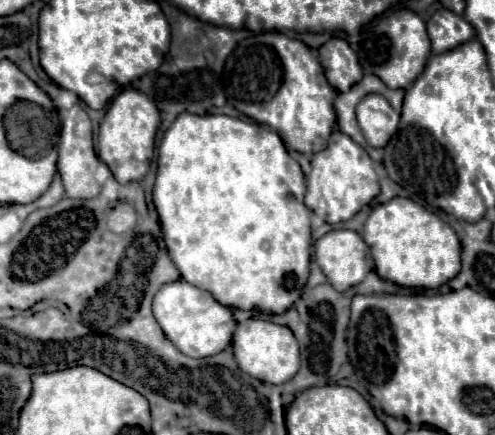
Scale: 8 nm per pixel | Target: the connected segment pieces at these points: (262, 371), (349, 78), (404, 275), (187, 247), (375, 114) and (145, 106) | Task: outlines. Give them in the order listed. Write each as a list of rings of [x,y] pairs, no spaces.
[[[248,318],[240,322],[232,338],[232,348],[240,370],[246,370],[246,374],[250,374],[252,378],[258,378],[268,384],[284,384],[292,380],[300,368],[298,340],[294,338],[292,330],[288,326],[280,326],[268,320]]]
[[[332,38],[320,46],[320,62],[324,66],[328,82],[338,92],[350,90],[362,78],[358,56],[342,38]]]
[[[392,198],[386,204],[378,204],[366,220],[362,238],[372,250],[376,274],[400,286],[440,288],[460,270],[460,240],[456,232],[410,198]]]
[[[184,112],[166,130],[162,144],[158,148],[158,169],[152,200],[154,200],[154,206],[160,216],[168,254],[186,282],[214,294],[214,298],[220,304],[230,306],[230,308],[240,308],[240,310],[256,308],[256,310],[262,310],[268,314],[282,314],[300,298],[302,288],[310,276],[310,244],[312,244],[310,210],[304,206],[304,192],[306,192],[306,182],[304,182],[304,174],[300,170],[300,164],[286,152],[280,136],[264,124],[244,122],[244,120],[232,118],[232,116],[212,116],[212,114],[196,116],[196,114]]]
[[[368,94],[358,104],[356,118],[368,144],[374,148],[384,148],[398,130],[400,114],[388,104],[384,96]]]
[[[128,88],[112,100],[112,104],[104,116],[104,122],[100,124],[98,156],[106,162],[106,166],[112,170],[114,178],[120,184],[128,184],[132,180],[142,180],[146,176],[146,172],[150,170],[158,124],[160,124],[160,112],[156,108],[156,104],[144,92]]]

